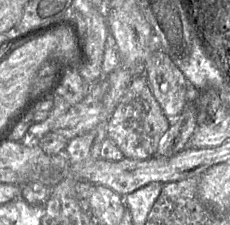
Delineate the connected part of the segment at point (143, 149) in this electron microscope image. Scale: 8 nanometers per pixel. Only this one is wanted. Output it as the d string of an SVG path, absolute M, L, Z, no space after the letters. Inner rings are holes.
M136 75L108 122L107 137L116 144L125 158L145 160L155 155L170 125L146 77Z

